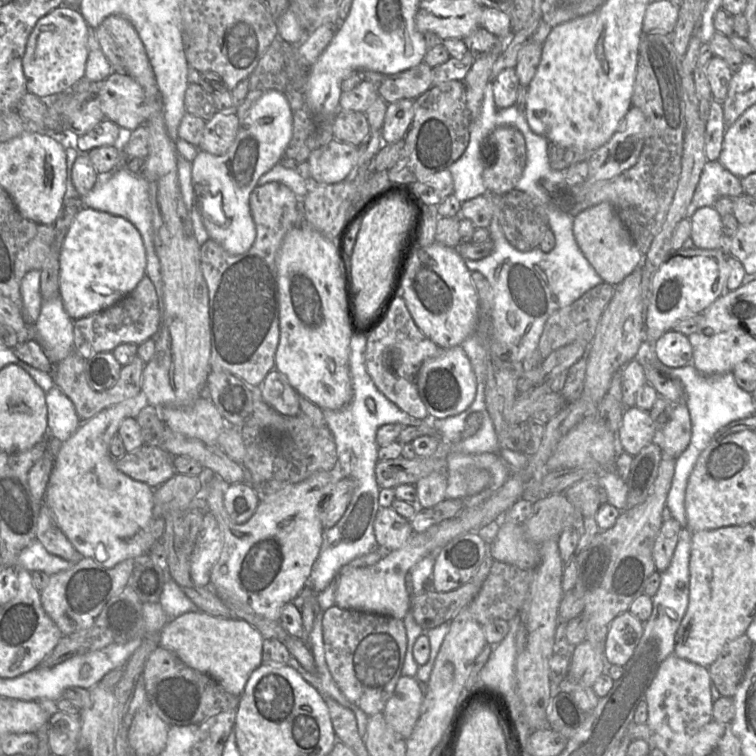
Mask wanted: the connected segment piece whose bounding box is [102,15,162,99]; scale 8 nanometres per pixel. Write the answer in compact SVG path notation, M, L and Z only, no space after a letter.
M111 15L102 26L122 50L125 72L143 88L148 99L162 98L145 47L133 25L122 16Z

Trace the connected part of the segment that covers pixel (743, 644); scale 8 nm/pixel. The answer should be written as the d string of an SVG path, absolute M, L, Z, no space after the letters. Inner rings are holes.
M743 634L729 641L708 667L711 680L722 696L734 696L745 674L753 648L753 642Z

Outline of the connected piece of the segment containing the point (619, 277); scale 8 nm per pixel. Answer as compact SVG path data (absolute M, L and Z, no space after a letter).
M608 202L599 203L577 214L574 217L573 233L583 255L605 283L620 284L643 261L643 255L629 231Z

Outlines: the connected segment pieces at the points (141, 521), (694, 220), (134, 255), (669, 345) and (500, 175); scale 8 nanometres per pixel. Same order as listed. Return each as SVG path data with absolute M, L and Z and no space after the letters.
M141 391L138 396L113 405L83 421L76 432L62 442L49 476L43 502L50 508L58 527L82 558L91 558L105 568L113 568L127 559L137 559L149 553L156 544L151 533L151 525L155 519L155 489L121 472L110 453L111 440L117 435L121 422L127 417L136 418L138 412L147 405L149 403Z
M704 206L698 209L690 220L690 238L697 248L720 249L720 240L724 233L721 215L713 206Z
M81 207L62 244L59 296L73 319L105 310L132 292L146 275L146 250L137 228L124 217Z
M678 331L665 332L653 343L653 350L667 367L678 368L692 363L692 345L689 338Z
M503 125L481 145L483 180L487 194L502 196L514 189L526 165L526 143L515 127Z

